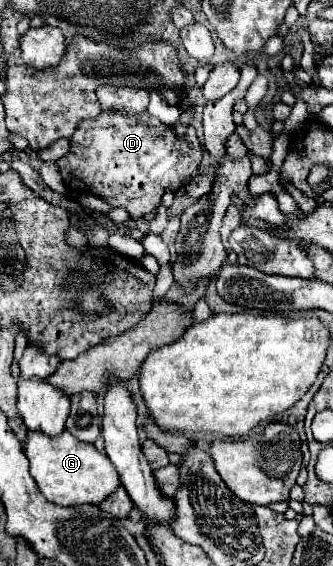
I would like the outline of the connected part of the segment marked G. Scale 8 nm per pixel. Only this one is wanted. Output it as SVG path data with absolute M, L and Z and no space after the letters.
M64 431L58 437L46 437L44 433L26 433L26 443L22 443L22 449L30 461L30 471L34 481L38 483L40 493L64 507L84 505L92 503L98 505L102 499L106 499L114 489L120 485L120 477L112 465L112 461L96 451L94 445L78 441L72 433Z

